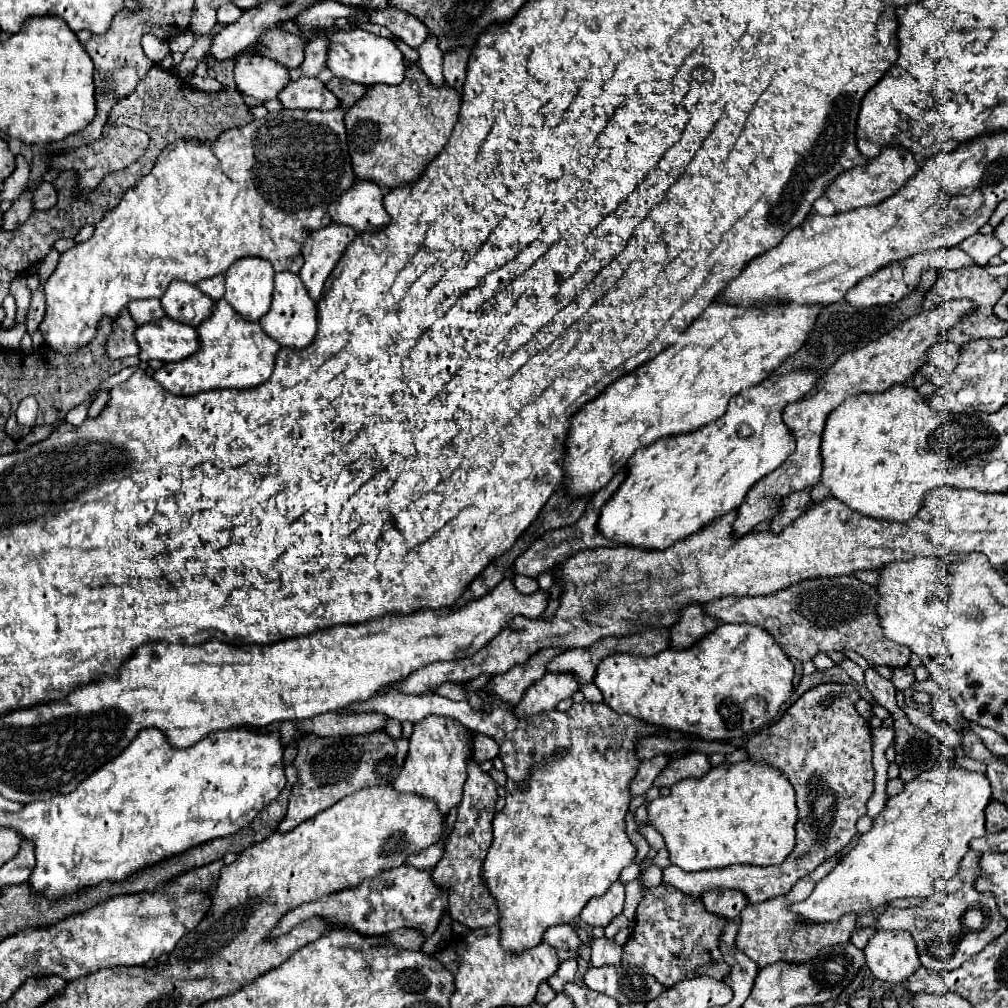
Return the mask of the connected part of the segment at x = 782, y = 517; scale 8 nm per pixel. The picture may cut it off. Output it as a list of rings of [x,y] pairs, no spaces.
[[[804,490],[804,492],[796,492],[796,494],[790,494],[788,500],[784,502],[784,510],[770,522],[770,532],[776,534],[778,530],[784,530],[790,522],[794,522],[796,518],[802,516],[802,512],[806,512],[808,508],[808,502],[810,502],[810,492]]]

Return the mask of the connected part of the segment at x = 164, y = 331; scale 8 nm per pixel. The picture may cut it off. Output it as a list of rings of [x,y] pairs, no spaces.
[[[168,316],[138,326],[136,340],[140,344],[141,361],[160,360],[162,362],[178,362],[198,352],[200,336],[196,328],[186,326]]]

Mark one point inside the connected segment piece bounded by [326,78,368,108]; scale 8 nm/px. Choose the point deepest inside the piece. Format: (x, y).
(348, 92)

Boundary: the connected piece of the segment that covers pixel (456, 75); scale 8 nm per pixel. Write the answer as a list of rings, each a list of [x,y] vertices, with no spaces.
[[[458,48],[448,54],[444,54],[444,78],[446,84],[454,90],[462,90],[462,84],[466,80],[466,62],[468,62],[468,50]]]

